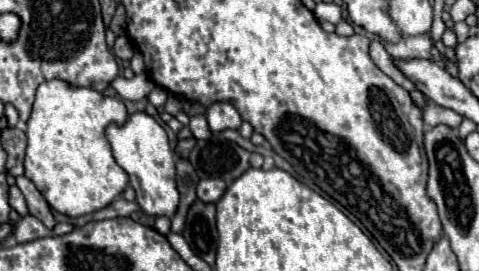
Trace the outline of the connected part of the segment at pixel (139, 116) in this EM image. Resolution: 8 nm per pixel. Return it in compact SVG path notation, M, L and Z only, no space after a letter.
M134 112L124 126L110 124L106 128L106 138L114 150L116 162L128 172L130 184L136 190L136 202L142 210L150 216L174 216L180 196L176 190L174 152L168 144L166 130L146 112Z

